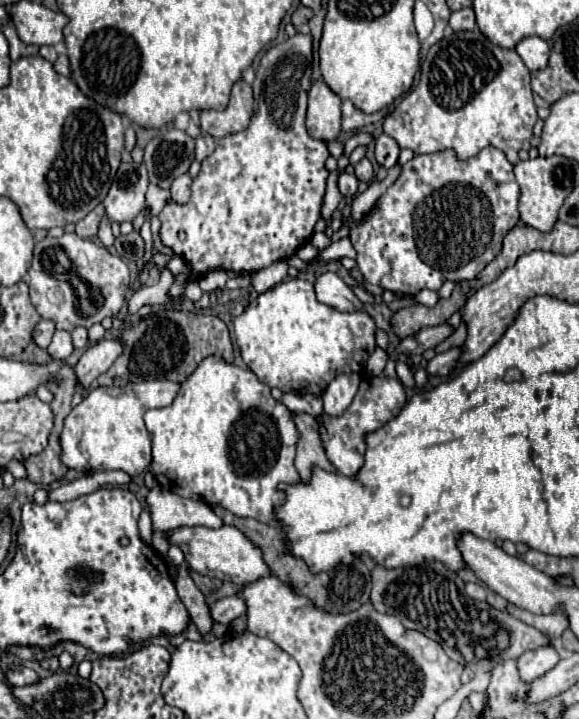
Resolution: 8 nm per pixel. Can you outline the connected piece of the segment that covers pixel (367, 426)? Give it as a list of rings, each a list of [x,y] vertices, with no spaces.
[[[379,375],[379,377],[369,377],[361,381],[353,403],[341,417],[329,417],[329,415],[319,417],[319,433],[321,433],[327,457],[341,475],[355,479],[357,471],[361,469],[361,463],[365,461],[365,435],[377,431],[383,425],[383,421],[397,417],[401,413],[401,407],[405,407],[405,403],[407,403],[407,397],[401,381]]]

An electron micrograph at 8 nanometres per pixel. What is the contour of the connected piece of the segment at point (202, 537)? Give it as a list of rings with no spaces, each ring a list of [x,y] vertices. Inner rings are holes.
[[[223,525],[219,529],[183,527],[171,535],[171,543],[183,549],[185,561],[193,571],[207,575],[207,577],[217,577],[221,581],[231,581],[237,585],[249,585],[261,577],[271,575],[271,569],[267,567],[263,559],[261,547],[257,547],[237,527],[231,527],[231,525]]]

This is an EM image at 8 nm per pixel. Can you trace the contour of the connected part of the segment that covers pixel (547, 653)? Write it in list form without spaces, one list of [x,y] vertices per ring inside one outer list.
[[[537,647],[533,651],[525,651],[517,659],[517,671],[521,681],[531,683],[533,679],[541,677],[549,669],[553,669],[559,661],[559,653],[555,647]]]

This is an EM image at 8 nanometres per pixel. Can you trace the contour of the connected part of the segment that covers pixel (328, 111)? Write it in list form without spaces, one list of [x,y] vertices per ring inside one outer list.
[[[319,79],[309,89],[307,133],[319,141],[335,141],[341,133],[341,99]]]

